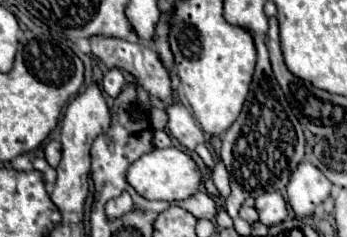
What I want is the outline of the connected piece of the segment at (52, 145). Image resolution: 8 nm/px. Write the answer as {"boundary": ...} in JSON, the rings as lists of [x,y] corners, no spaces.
{"boundary":[[[50,141],[46,147],[44,147],[44,153],[46,153],[46,161],[56,167],[62,159],[62,147],[60,147],[60,141]]]}

